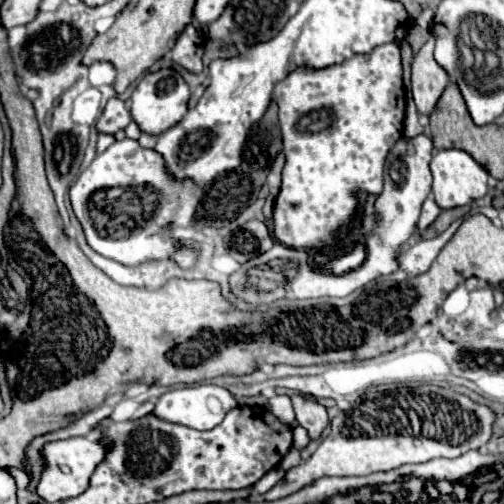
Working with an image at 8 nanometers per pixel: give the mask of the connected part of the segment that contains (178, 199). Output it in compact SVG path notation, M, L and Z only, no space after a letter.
M129 138L97 154L91 166L71 186L71 206L83 226L87 244L101 256L127 266L135 266L149 258L171 256L181 268L191 268L195 264L195 252L175 248L171 232L165 228L169 222L173 222L173 226L189 226L197 204L197 186L193 182L173 180L165 172L165 162L155 150L145 150Z

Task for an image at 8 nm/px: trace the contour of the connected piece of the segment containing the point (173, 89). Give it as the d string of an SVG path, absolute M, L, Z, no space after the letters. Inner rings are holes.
M159 70L155 74L145 74L139 80L127 106L131 118L137 122L143 134L159 136L183 120L183 116L187 114L187 100L189 100L189 86L183 82L183 78L173 70Z

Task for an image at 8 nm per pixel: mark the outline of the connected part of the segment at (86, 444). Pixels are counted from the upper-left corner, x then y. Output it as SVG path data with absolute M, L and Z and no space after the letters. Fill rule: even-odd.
M67 438L67 440L57 440L57 442L47 442L41 448L41 456L45 460L45 466L41 470L41 478L37 482L35 492L47 500L47 502L57 502L57 500L67 500L73 498L77 494L81 494L87 484L89 478L95 470L95 466L103 460L105 456L105 448L91 440L91 438Z

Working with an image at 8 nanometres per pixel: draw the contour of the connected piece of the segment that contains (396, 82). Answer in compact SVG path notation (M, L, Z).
M389 42L377 46L371 54L357 54L347 62L325 66L323 70L299 66L299 70L293 70L287 78L275 84L273 98L279 104L279 126L285 150L281 190L273 204L273 236L287 248L311 250L311 262L315 262L319 270L345 274L361 266L365 260L361 242L351 240L351 228L359 210L357 194L361 190L383 190L385 158L403 134L405 86L399 46Z

